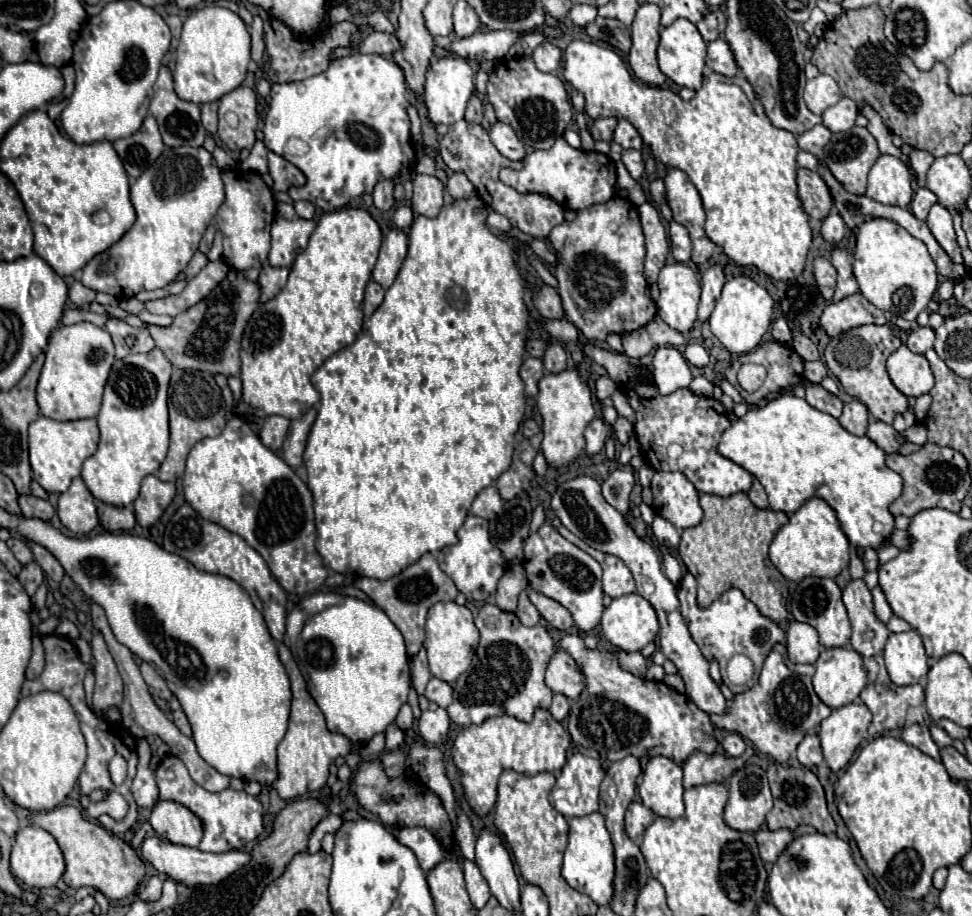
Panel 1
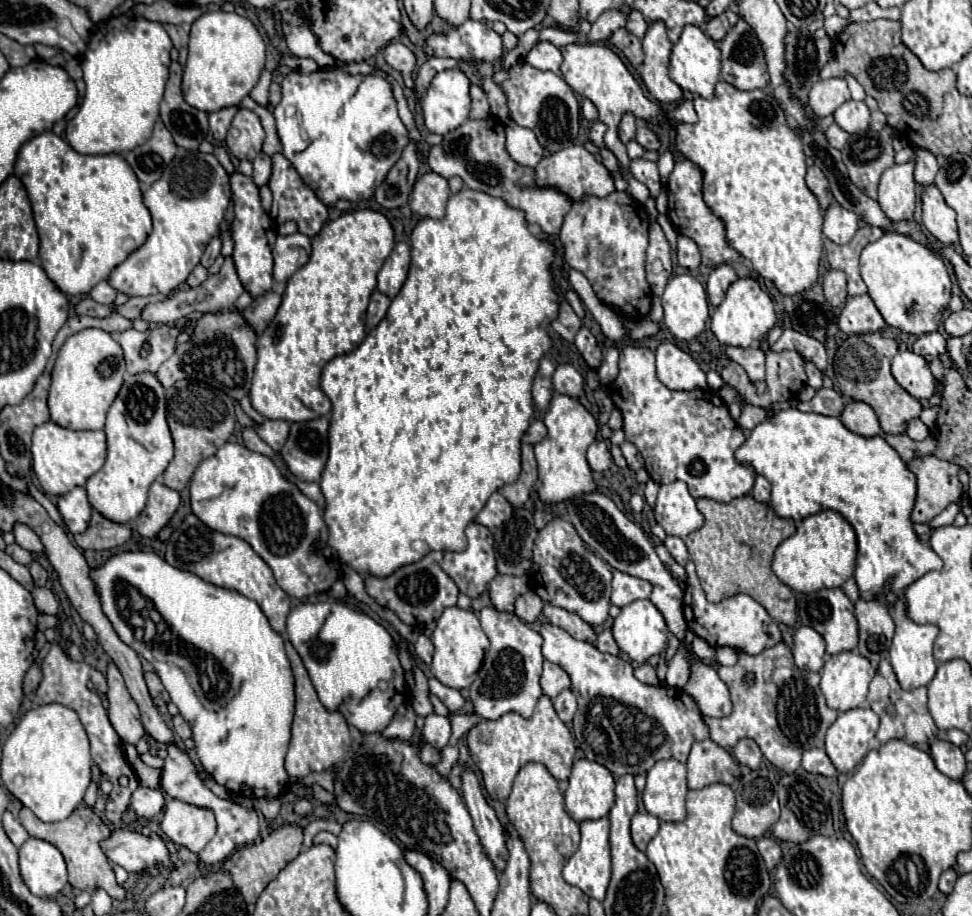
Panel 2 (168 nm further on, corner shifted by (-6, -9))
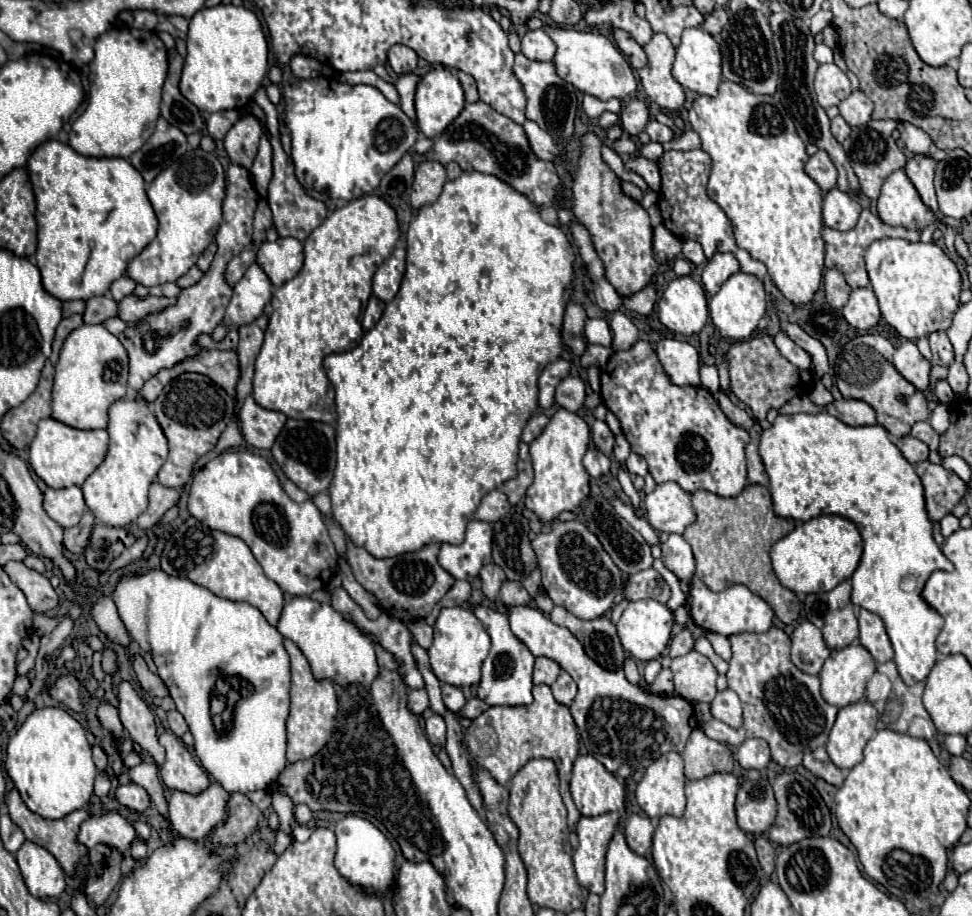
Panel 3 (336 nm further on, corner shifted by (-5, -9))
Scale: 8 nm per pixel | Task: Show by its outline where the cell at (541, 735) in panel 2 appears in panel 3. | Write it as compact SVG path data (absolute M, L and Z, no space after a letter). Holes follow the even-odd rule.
M549 685L533 687L533 705L523 707L489 707L477 719L471 721L471 727L463 735L463 743L467 745L471 757L479 767L489 771L493 779L501 785L507 785L513 775L529 761L529 759L551 759L557 765L557 773L561 779L561 797L569 811L569 829L575 829L579 821L579 813L569 795L569 779L575 757L579 755L579 739L575 721L565 705L557 705L553 699Z

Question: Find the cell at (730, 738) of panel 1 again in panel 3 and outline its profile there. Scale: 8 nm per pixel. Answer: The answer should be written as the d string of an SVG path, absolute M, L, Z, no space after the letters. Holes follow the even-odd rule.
M745 739L737 749L737 761L743 769L765 769L769 763L769 745L763 739Z

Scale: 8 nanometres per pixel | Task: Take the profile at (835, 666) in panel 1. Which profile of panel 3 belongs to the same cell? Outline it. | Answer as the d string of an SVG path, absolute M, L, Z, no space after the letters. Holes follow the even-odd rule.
M849 645L831 651L819 673L821 695L829 705L839 709L857 703L865 697L865 685L873 673L875 661L865 647Z

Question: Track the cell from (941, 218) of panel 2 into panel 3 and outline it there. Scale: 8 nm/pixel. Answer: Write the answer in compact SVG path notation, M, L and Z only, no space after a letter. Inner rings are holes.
M915 155L905 165L905 173L915 185L915 189L919 191L921 201L937 215L939 207L937 207L937 197L935 197L935 187L933 187L933 171L935 171L935 161L927 155Z

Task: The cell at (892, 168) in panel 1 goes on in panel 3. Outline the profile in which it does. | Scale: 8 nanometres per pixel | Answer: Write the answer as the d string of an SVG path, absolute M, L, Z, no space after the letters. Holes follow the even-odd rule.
M903 169L893 171L885 179L877 211L881 221L887 225L901 225L905 229L923 229L935 221L935 215L923 205L917 189Z

